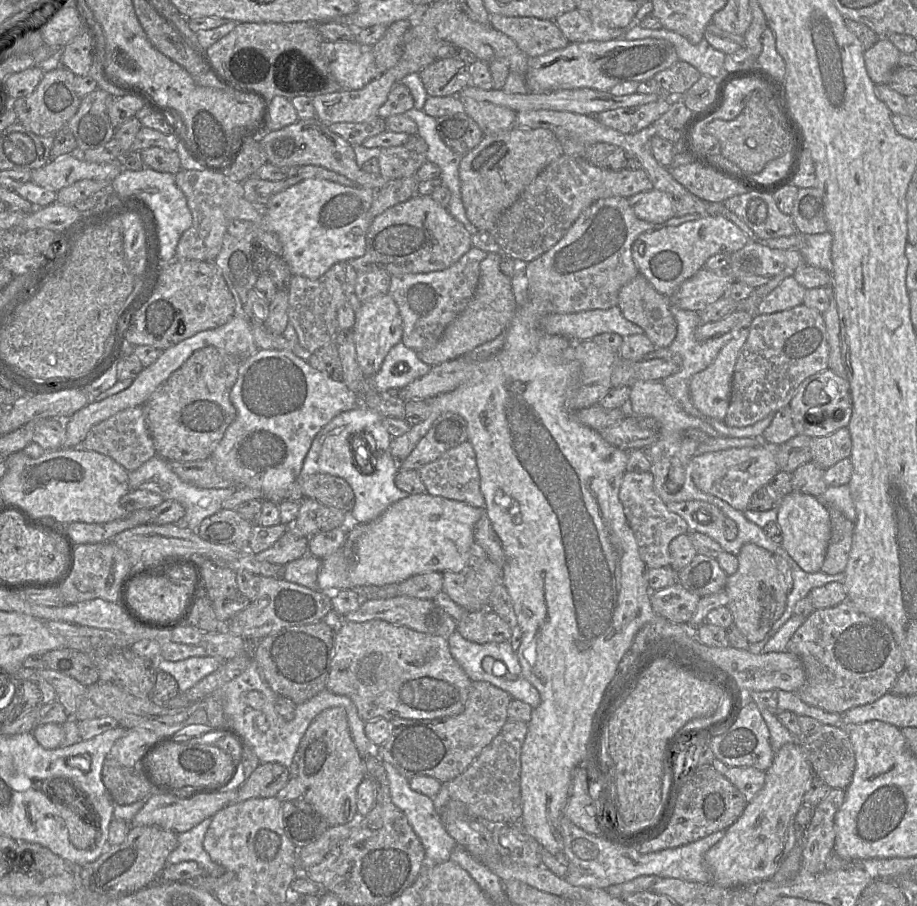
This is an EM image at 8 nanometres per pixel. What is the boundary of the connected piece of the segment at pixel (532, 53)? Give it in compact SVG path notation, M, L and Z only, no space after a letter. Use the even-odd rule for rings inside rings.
M491 14L490 25L513 39L529 58L545 55L569 44L554 20Z

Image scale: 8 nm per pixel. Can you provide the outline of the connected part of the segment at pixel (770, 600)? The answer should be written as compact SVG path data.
M746 543L737 554L737 559L738 569L736 573L728 576L724 587L729 599L727 607L732 614L733 625L746 637L749 644L754 644L762 641L774 623L782 616L788 594L783 589L783 578L776 568L772 553L753 543Z

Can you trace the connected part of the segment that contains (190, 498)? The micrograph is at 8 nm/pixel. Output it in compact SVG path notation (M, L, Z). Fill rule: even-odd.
M157 455L150 458L136 470L129 472L128 483L130 491L144 489L159 494L164 500L179 502L185 509L185 515L181 519L181 523L177 525L183 525L194 531L198 529L198 526L205 518L222 509L222 502L230 497L238 488L231 486L228 488L208 489L186 483L171 469L170 462Z

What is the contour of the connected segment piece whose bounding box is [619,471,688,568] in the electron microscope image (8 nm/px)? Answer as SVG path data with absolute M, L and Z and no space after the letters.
M626 471L621 483L619 499L628 524L635 535L641 559L648 568L661 568L670 566L669 545L677 536L688 533L688 525L679 515L668 510L655 492L653 480L650 471Z

